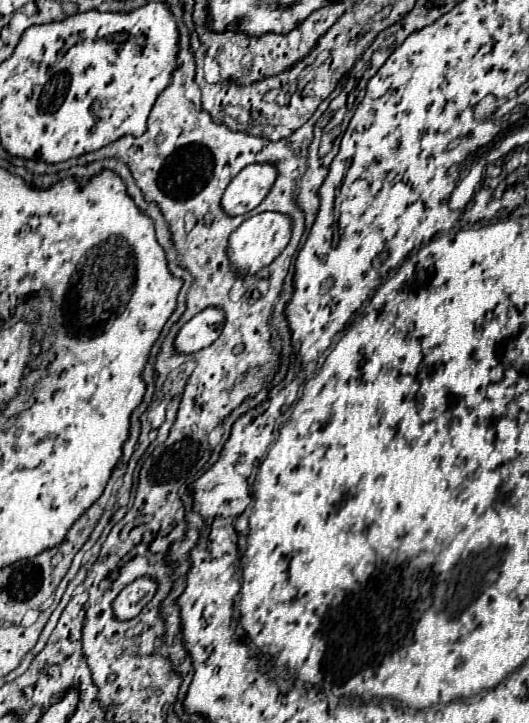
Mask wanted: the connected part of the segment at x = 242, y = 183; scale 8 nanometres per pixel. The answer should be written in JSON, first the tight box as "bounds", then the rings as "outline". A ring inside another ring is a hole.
{"bounds":[221,164,277,216],"outline":[[[271,164],[245,166],[227,186],[221,208],[227,216],[241,216],[261,204],[277,178],[277,170]]]}

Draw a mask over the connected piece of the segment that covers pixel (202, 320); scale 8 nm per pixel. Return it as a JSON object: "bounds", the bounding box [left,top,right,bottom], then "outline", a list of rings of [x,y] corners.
{"bounds":[175,308,225,354],"outline":[[[207,308],[193,316],[175,336],[175,350],[179,354],[195,354],[217,340],[223,330],[225,316],[219,308]]]}

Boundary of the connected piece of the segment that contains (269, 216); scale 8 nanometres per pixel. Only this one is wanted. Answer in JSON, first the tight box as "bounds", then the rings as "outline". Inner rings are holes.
{"bounds":[227,212,291,276],"outline":[[[263,212],[257,216],[247,218],[231,236],[227,246],[227,256],[231,262],[231,268],[239,276],[251,276],[257,274],[261,268],[269,266],[287,246],[291,238],[291,220],[285,214],[279,212]]]}

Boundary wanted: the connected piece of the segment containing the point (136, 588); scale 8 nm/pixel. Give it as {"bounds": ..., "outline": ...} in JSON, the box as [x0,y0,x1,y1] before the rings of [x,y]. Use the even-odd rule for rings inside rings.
{"bounds":[113,576,157,620],"outline":[[[147,576],[127,584],[119,592],[119,596],[113,600],[113,616],[117,620],[131,620],[131,618],[135,618],[145,608],[145,604],[153,598],[155,590],[157,590],[155,580],[151,580]]]}

